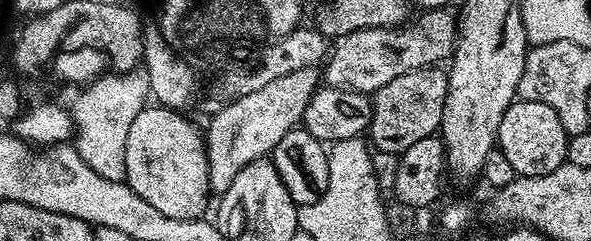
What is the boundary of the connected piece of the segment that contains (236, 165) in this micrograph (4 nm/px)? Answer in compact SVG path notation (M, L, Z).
M316 67L301 68L277 80L269 80L261 88L240 98L210 115L211 123L205 126L207 143L207 171L209 184L216 195L222 196L234 177L251 161L266 159L285 132L296 129L303 121L303 113L312 96L321 86L321 74Z

